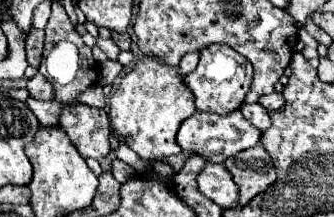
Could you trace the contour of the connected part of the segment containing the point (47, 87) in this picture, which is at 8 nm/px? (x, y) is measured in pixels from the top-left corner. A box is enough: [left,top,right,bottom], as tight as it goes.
[27,74,55,100]

